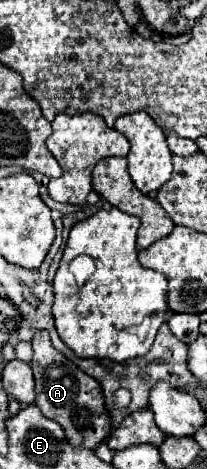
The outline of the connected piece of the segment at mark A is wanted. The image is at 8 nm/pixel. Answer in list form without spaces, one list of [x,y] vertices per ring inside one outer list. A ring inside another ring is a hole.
[[[39,330],[33,336],[31,344],[33,344],[31,368],[35,376],[35,394],[37,394],[35,404],[49,420],[55,420],[65,430],[67,442],[71,446],[95,450],[111,432],[109,412],[105,408],[101,384],[93,376],[81,372],[61,352],[57,352],[49,340],[49,332]]]

